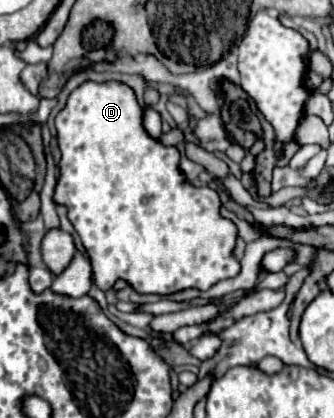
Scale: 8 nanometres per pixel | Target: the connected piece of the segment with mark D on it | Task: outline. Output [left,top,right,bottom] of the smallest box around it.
[54,82,240,296]

